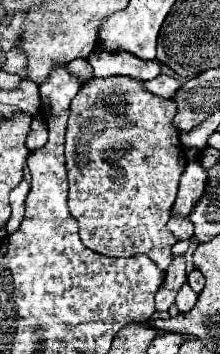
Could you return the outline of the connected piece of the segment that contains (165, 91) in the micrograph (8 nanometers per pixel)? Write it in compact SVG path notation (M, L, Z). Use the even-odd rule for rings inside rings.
M157 75L155 79L149 79L149 81L143 81L143 87L145 91L157 95L157 97L173 97L177 87L181 87L181 83L169 75Z

